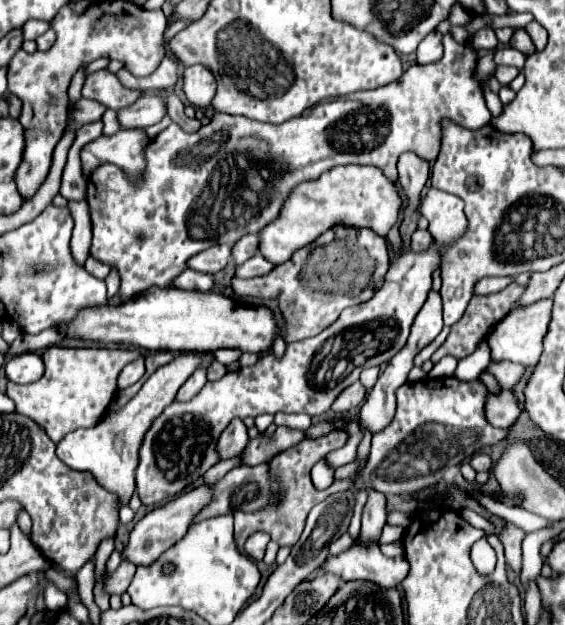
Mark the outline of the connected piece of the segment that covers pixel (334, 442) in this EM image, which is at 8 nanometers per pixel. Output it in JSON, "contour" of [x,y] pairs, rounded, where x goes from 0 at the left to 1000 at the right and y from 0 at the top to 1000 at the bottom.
{"contour":[[[593,688],[572,701],[561,701],[561,704],[533,704],[529,710],[522,710],[522,717],[508,717],[508,723],[497,723],[494,730],[487,730],[476,746],[480,752],[487,755],[487,778],[494,778],[497,784],[497,803],[487,810],[487,813],[465,813],[458,819],[416,819],[416,870],[423,880],[430,880],[430,870],[434,864],[448,854],[448,851],[473,851],[480,858],[483,867],[490,867],[494,874],[519,874],[533,851],[536,851],[536,842],[540,842],[540,829],[547,822],[547,816],[565,806],[568,800],[575,800],[586,787],[614,787],[614,784],[625,784],[625,794],[628,797],[628,811],[625,813],[625,827],[621,830],[616,853],[621,861],[632,861],[635,858],[635,848],[639,848],[639,816],[642,816],[642,806],[650,803],[650,789],[635,787],[628,781],[628,774],[621,774],[621,765],[607,765],[607,768],[596,768],[589,771],[589,778],[582,778],[579,784],[561,784],[550,771],[550,749],[554,742],[572,733],[575,726],[604,717],[607,710],[614,707],[614,691],[611,688]]]}

